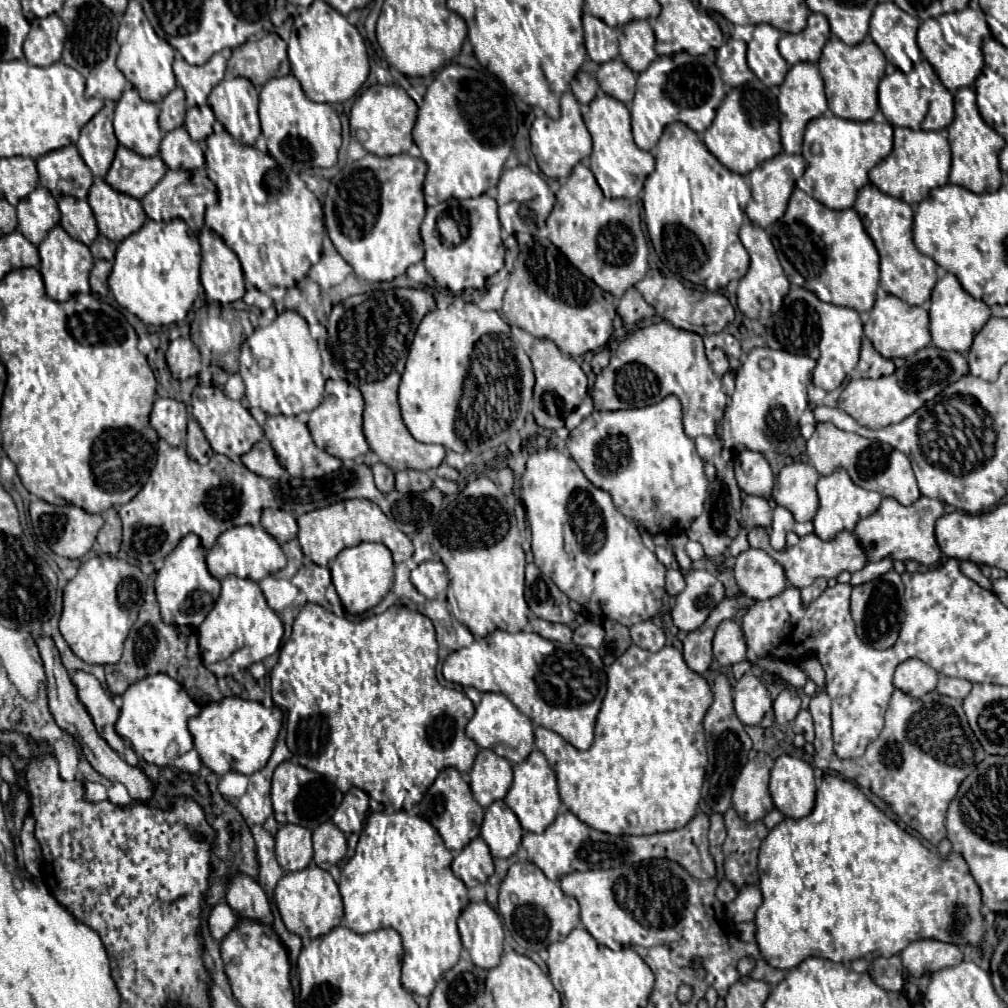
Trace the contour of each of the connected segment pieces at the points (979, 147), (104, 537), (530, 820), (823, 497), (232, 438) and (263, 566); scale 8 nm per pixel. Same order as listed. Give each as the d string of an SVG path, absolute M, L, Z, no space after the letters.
M958 89L954 95L954 121L948 127L948 141L952 147L952 171L950 171L950 183L958 183L960 187L966 187L974 193L990 193L996 191L1002 183L1002 171L998 167L998 153L1004 147L1004 139L986 125L982 119L974 89Z
M114 507L102 513L104 517L104 527L98 533L98 545L100 551L108 555L116 555L120 551L120 541L122 541L122 523Z
M534 749L522 763L514 765L514 781L512 781L512 787L506 793L504 801L518 815L518 821L522 823L522 827L526 831L542 833L556 819L556 815L560 811L560 795L558 795L558 787L556 787L556 773L538 749Z
M838 469L832 475L820 477L816 491L820 497L820 507L818 507L818 513L814 517L814 533L824 541L832 539L840 531L852 531L854 523L858 523L858 519L862 519L862 517L872 515L882 501L880 493L866 491L866 489L854 485L854 481L850 479L850 475L844 469Z
M198 385L192 391L192 415L194 419L200 423L206 439L210 445L214 445L212 449L220 455L226 455L230 459L238 459L240 455L244 455L256 441L260 441L264 437L262 427L254 421L254 417L248 413L246 407L242 407L240 401L232 401L228 399L222 389L218 387L202 387Z
M242 525L242 527L232 527L218 537L216 545L206 553L206 563L208 563L208 571L216 579L236 575L236 577L260 581L266 575L280 571L286 565L286 555L282 553L276 539L272 535L268 535L262 527Z

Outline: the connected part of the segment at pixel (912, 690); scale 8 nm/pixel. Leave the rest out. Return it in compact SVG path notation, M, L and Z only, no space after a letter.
M908 659L900 663L894 673L894 687L912 697L922 697L934 691L936 683L938 683L936 671L930 665L922 663L920 659Z

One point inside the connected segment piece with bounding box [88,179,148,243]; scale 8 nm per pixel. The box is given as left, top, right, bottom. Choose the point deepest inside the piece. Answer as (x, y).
(117, 214)

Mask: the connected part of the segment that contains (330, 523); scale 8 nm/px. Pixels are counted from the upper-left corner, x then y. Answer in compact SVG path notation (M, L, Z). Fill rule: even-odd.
M350 499L350 501L338 501L330 507L314 509L310 513L304 513L298 517L298 541L308 559L312 559L316 565L328 565L344 547L354 547L362 541L374 541L384 543L392 553L400 553L404 557L412 557L414 547L410 539L396 527L392 519L388 519L382 509L376 503L370 503L368 499Z

